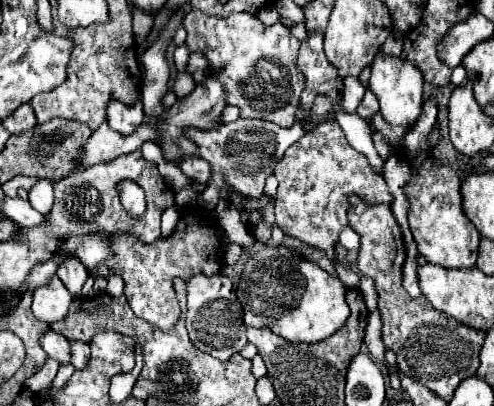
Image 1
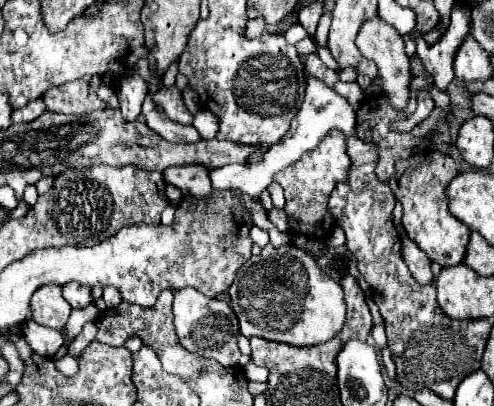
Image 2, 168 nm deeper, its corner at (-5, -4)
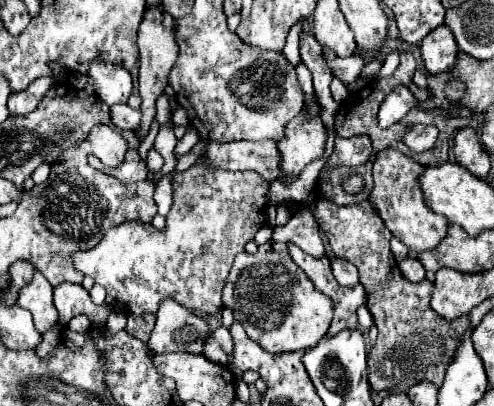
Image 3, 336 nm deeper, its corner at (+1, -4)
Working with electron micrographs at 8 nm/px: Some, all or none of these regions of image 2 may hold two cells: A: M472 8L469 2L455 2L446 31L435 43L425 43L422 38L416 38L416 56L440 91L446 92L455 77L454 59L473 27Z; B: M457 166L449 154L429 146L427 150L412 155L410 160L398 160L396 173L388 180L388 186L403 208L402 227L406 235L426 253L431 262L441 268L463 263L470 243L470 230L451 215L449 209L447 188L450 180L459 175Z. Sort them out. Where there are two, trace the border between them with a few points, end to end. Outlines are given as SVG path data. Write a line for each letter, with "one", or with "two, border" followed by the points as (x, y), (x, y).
A: one
B: one

